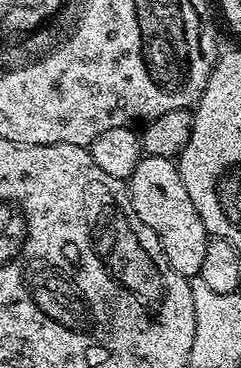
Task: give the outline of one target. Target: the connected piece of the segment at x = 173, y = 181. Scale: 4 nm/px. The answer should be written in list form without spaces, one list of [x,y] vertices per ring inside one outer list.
[[[144,155],[134,169],[130,180],[130,190],[132,192],[132,204],[138,217],[146,225],[150,225],[150,229],[154,229],[154,233],[166,253],[166,261],[169,265],[186,277],[199,276],[210,236],[207,229],[202,225],[202,217],[198,217],[198,209],[194,209],[194,201],[190,201],[190,193],[186,193],[186,185],[182,185],[179,166],[166,157]]]

